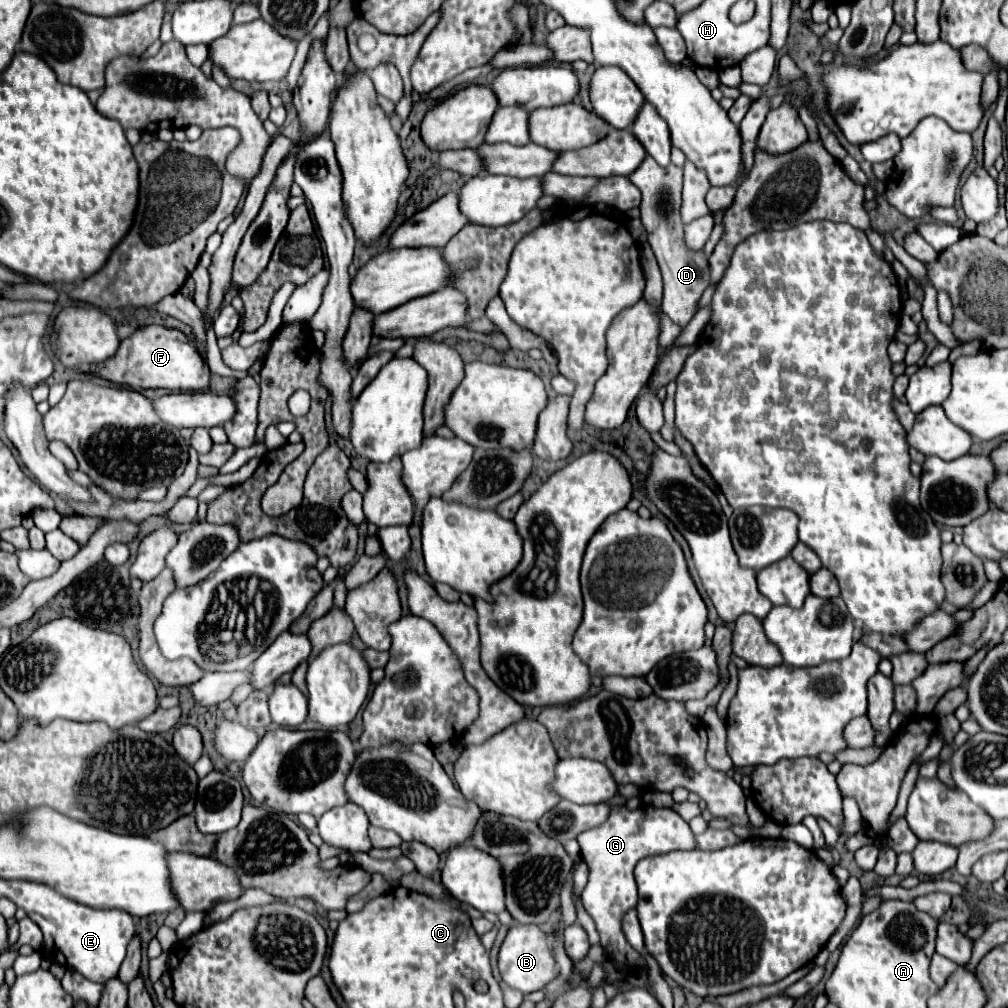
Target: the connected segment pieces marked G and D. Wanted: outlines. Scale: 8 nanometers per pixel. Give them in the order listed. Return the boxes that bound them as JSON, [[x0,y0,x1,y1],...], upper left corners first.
[[578,806,696,974],[630,156,710,326]]

